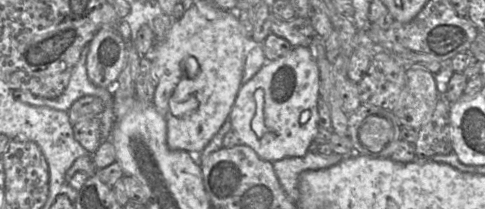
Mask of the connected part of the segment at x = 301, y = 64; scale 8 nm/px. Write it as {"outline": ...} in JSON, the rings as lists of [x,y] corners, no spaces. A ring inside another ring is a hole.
{"outline":[[[295,47],[285,56],[267,61],[238,91],[229,115],[231,128],[240,144],[252,148],[263,160],[274,163],[289,157],[303,157],[318,130],[320,77],[310,48]]]}

